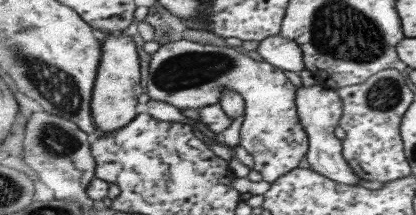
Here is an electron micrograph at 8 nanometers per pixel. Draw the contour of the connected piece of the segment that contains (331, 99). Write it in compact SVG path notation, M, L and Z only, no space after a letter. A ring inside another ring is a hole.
M317 85L309 88L300 87L295 92L294 107L296 107L298 122L307 137L307 153L305 155L309 168L338 184L356 185L359 178L341 155L342 145L333 134L342 110L340 97L336 95L335 90Z

